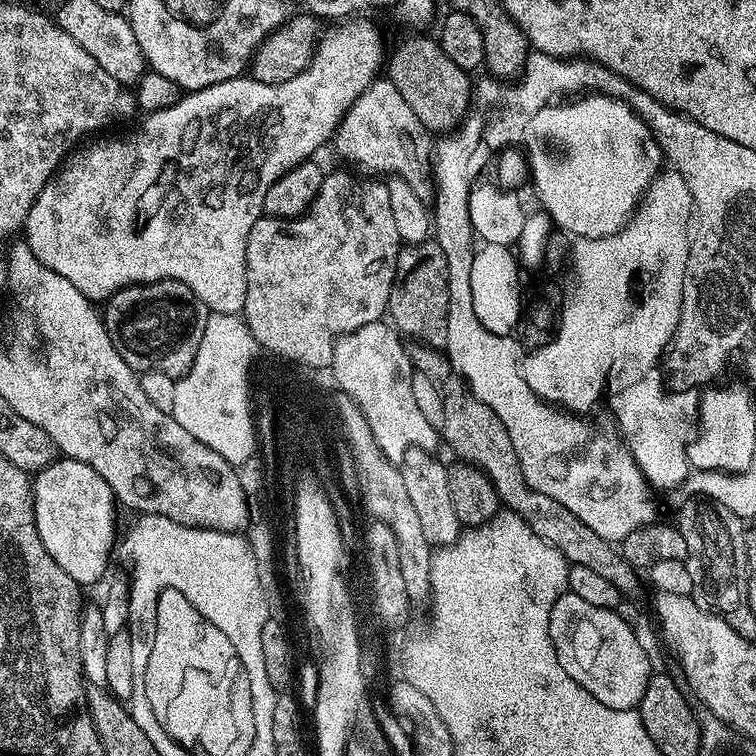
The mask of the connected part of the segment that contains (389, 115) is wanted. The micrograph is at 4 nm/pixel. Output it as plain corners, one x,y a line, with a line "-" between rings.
378,78
361,94
354,106
340,119
334,133
336,152
352,164
373,168
376,172
392,172
393,177
404,180
414,191
425,198
431,197
434,184
430,179
430,161
434,156
434,140
428,137
425,121
418,118
398,94
398,86
386,78

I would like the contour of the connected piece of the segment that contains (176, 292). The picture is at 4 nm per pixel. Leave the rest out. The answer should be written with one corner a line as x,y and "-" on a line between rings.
159,280
149,284
131,284
128,288
119,288
113,296
107,297
102,317
105,330
108,331
114,350
125,359
137,373
155,371
170,374
179,378
188,373
194,362
194,354
198,354
198,342
202,342
202,334
206,330
209,318
208,307
201,302
186,286
177,280

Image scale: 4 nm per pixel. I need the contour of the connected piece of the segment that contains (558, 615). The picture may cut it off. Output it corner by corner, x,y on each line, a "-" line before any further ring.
565,591
554,602
554,610
550,610
550,638
554,642
554,650
558,654
558,662
562,662
562,670
574,678
602,706
610,706
614,710
635,709
639,705
642,694
646,694
646,686
649,678
654,675
654,668
648,661
649,649
638,642
634,630
622,622
622,618
616,613
614,608
603,608
602,606
593,606
583,598
578,598
578,594

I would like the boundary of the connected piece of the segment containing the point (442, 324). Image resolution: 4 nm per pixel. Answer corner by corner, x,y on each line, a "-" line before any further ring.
434,242
401,247
396,263
396,285
390,290
387,310
392,327
409,341
416,340
412,342
419,342
433,350
447,349
449,306
450,278
443,250

